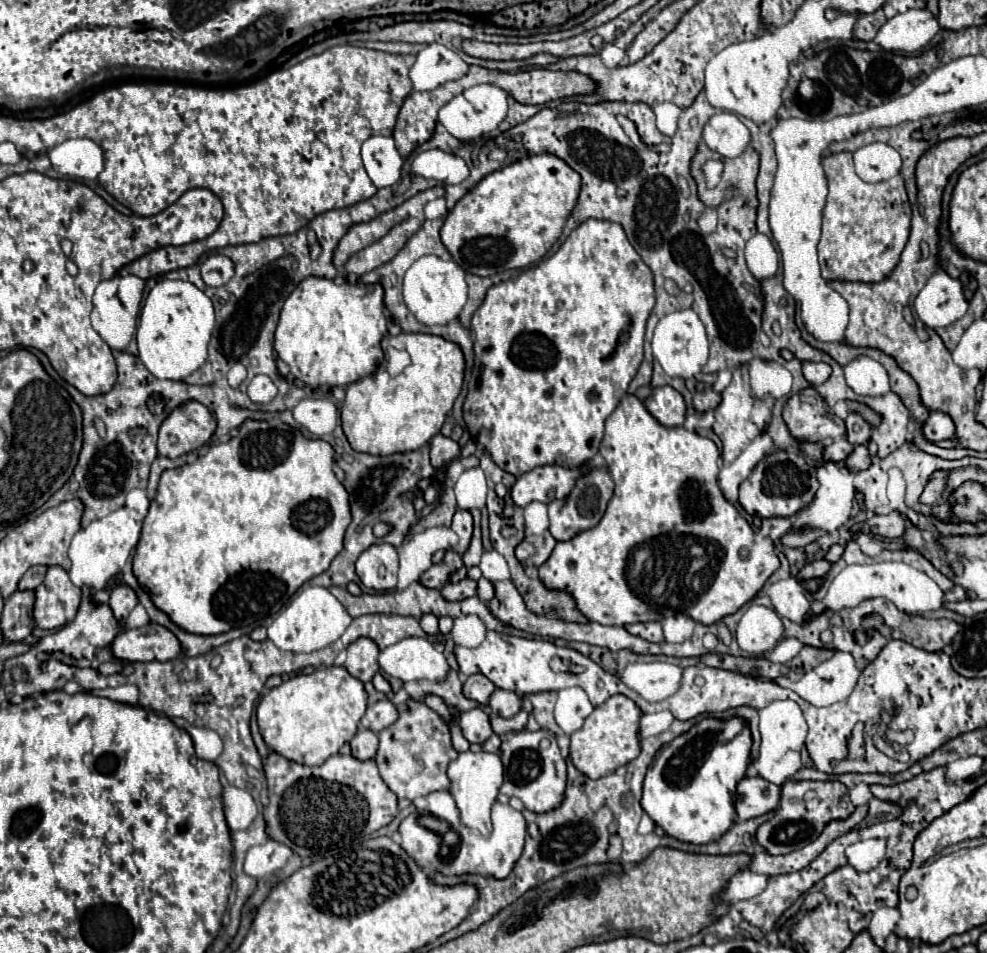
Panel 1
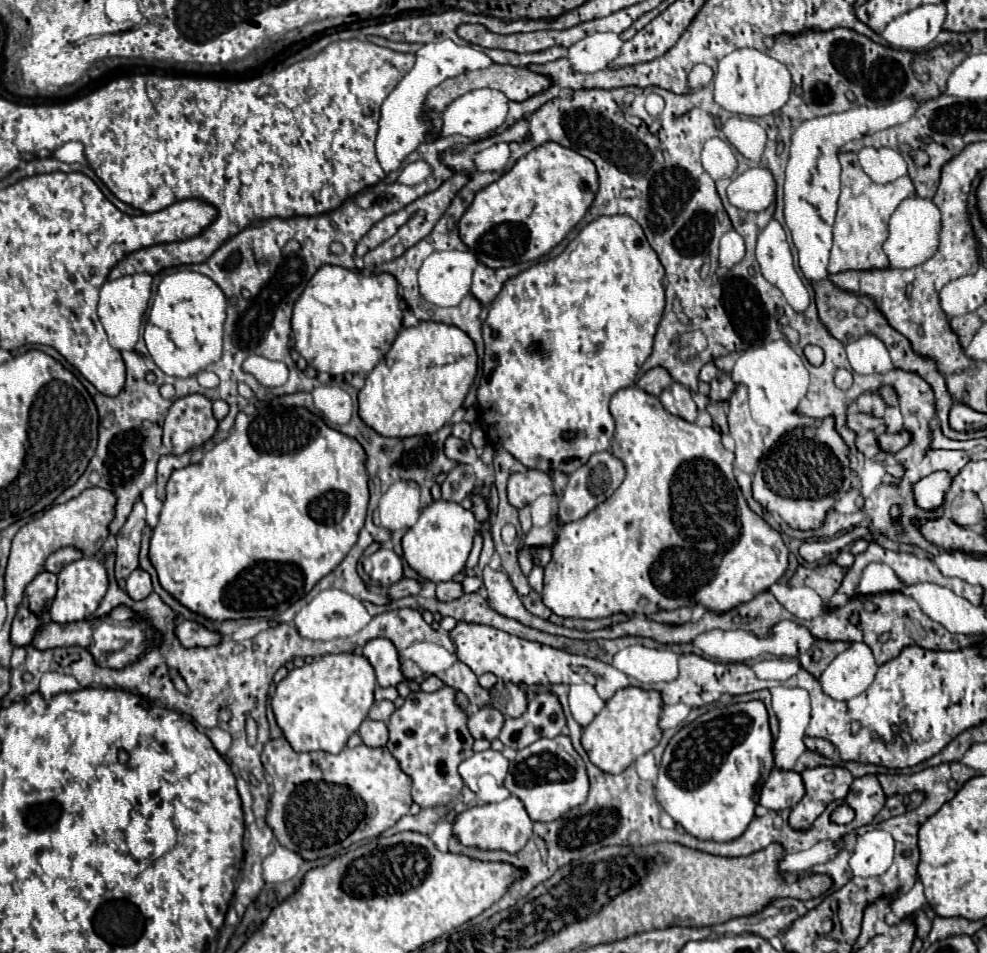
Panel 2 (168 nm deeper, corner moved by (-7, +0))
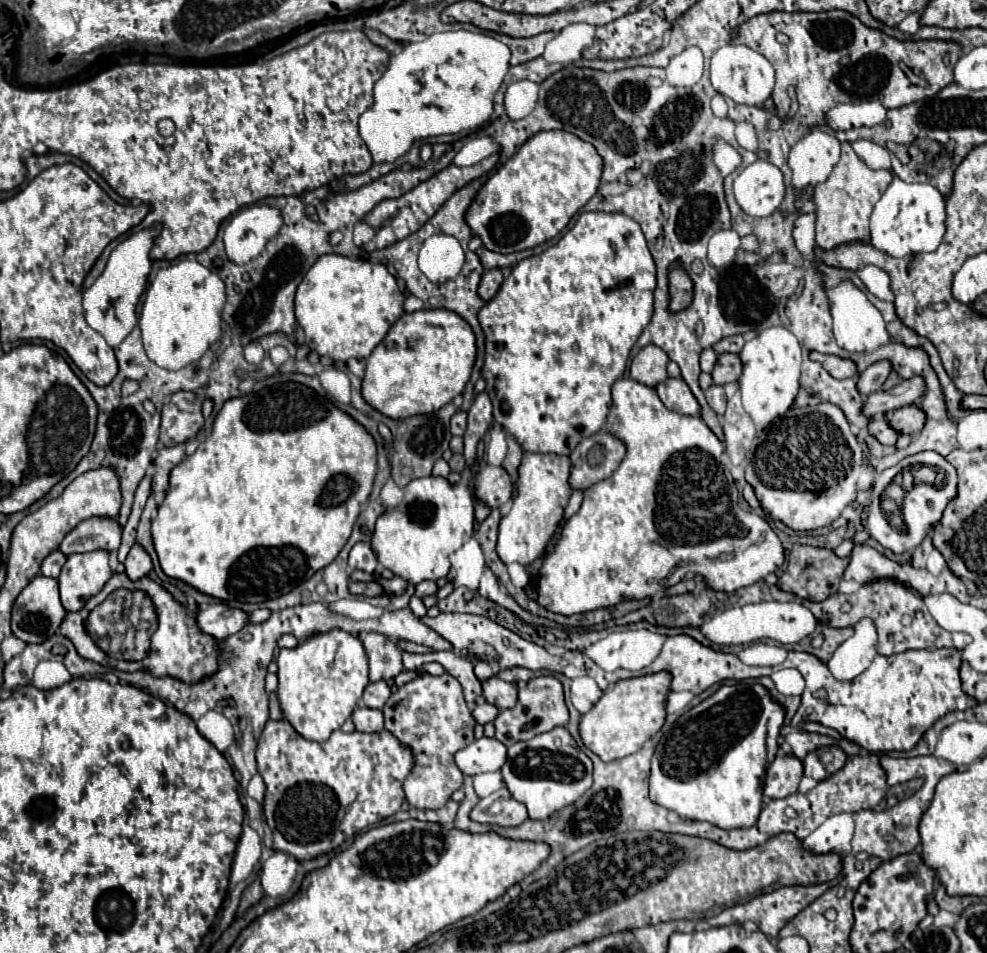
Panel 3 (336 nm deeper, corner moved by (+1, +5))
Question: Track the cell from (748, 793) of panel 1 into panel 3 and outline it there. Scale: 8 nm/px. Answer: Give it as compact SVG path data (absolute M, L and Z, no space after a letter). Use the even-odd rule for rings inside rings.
M778 755L766 771L764 795L772 799L782 799L796 793L802 775L802 761L796 755Z

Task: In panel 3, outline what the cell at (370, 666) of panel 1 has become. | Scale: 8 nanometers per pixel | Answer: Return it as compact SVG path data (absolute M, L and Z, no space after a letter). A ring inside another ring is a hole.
M368 633L364 639L364 649L370 659L370 681L394 679L402 669L400 649L388 641L382 633Z

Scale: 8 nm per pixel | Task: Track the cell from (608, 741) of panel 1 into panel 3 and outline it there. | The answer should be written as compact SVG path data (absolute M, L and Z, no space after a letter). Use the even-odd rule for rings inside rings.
M650 673L622 679L604 691L600 701L582 715L580 735L584 745L602 761L614 761L636 753L646 739L656 735L666 721L666 695L670 691L670 673Z

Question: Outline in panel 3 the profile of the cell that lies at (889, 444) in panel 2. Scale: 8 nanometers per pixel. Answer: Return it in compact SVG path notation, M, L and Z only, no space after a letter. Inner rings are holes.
M906 405L906 407L900 407L896 409L892 415L890 415L890 423L894 429L898 429L902 435L910 433L910 435L916 435L922 425L926 421L926 415L922 413L920 407L916 405Z

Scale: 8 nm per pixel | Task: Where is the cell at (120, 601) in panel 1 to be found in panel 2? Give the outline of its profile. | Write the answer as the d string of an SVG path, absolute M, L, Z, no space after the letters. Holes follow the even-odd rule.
M136 568L128 580L126 580L126 592L132 600L144 600L148 598L148 594L152 592L152 584L150 584L150 576L148 572Z

